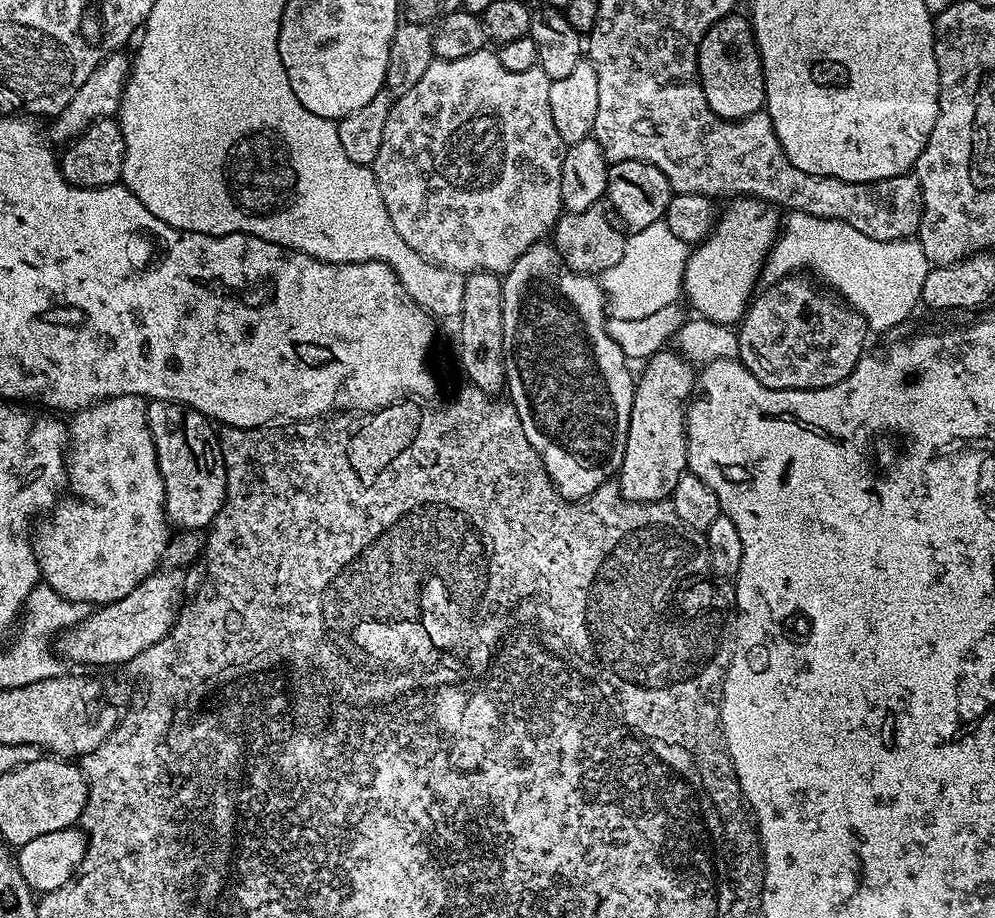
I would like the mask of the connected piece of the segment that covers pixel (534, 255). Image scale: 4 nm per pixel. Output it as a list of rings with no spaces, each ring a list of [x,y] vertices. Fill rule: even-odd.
[[[541,242],[530,246],[514,266],[510,266],[503,273],[500,281],[502,286],[502,342],[504,343],[504,378],[506,381],[507,399],[516,407],[518,418],[522,422],[522,430],[526,430],[526,438],[530,438],[530,446],[542,458],[546,474],[552,480],[552,484],[558,490],[560,496],[568,500],[584,500],[598,486],[609,483],[619,473],[622,466],[622,458],[626,450],[626,434],[630,426],[630,410],[632,409],[632,393],[634,391],[634,372],[630,367],[627,356],[622,354],[618,342],[610,338],[606,330],[606,301],[604,289],[600,286],[599,279],[583,272],[572,272],[564,267],[560,261],[560,255],[556,253],[556,245],[551,242]]]

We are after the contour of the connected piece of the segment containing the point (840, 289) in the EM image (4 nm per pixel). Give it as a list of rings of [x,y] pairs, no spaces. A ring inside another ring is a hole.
[[[789,211],[764,262],[762,276],[765,281],[775,282],[808,270],[804,268],[812,268],[811,275],[821,276],[829,284],[827,287],[850,305],[871,331],[873,328],[884,332],[902,323],[915,310],[916,304],[918,308],[922,282],[926,282],[929,267],[919,239],[875,240],[841,220]]]

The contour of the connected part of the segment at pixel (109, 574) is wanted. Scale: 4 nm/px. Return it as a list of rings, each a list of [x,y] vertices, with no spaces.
[[[111,396],[108,400],[97,400],[88,408],[82,408],[71,417],[67,425],[68,430],[68,450],[66,453],[66,484],[76,495],[76,500],[65,499],[57,503],[50,518],[44,525],[37,527],[34,532],[34,547],[36,549],[36,561],[40,566],[40,575],[43,583],[49,584],[62,598],[73,600],[74,602],[87,603],[91,606],[103,606],[112,604],[115,600],[126,598],[134,586],[138,586],[148,575],[151,575],[157,566],[164,559],[164,551],[170,541],[170,521],[168,512],[164,508],[164,483],[162,474],[158,466],[156,457],[156,447],[154,438],[150,434],[148,425],[148,404],[143,396]]]

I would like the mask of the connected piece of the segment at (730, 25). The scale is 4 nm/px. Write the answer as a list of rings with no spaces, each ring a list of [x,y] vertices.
[[[747,15],[723,16],[706,30],[698,50],[698,70],[708,108],[719,120],[745,120],[764,108],[764,71]]]

